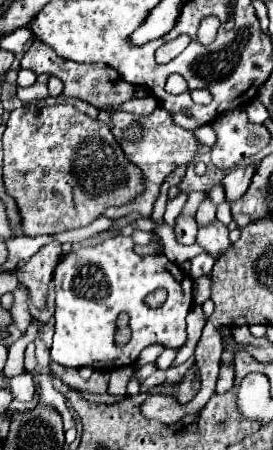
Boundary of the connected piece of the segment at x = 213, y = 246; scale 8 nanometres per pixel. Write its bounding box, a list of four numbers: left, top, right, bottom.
[196,221,232,261]

